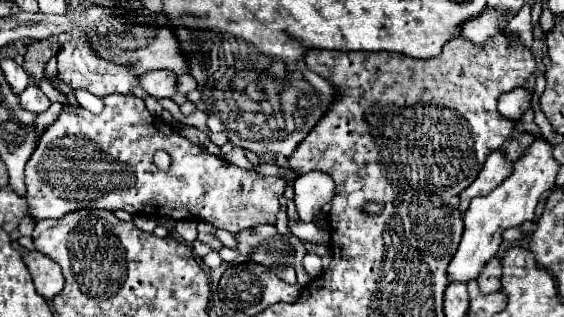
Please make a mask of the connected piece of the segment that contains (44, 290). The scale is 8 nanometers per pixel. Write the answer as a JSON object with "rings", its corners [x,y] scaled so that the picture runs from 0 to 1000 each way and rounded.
{"rings":[[[57,789],[43,801],[43,826],[60,877],[67,927],[74,927],[82,946],[92,946],[103,921],[110,921],[113,909],[110,845],[92,814],[82,814],[82,801],[74,808],[67,789]]]}

